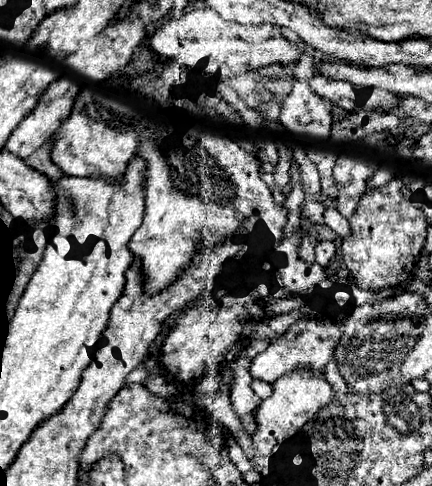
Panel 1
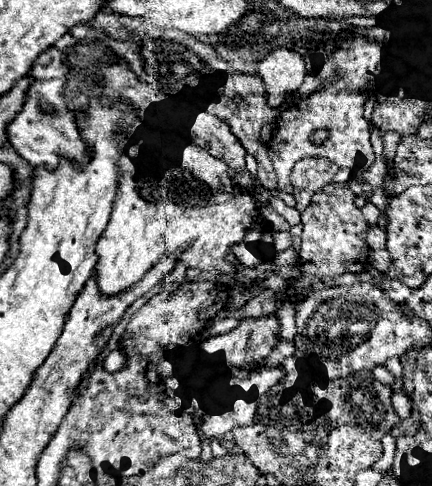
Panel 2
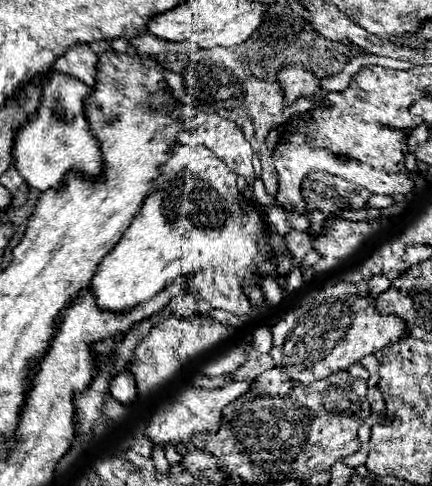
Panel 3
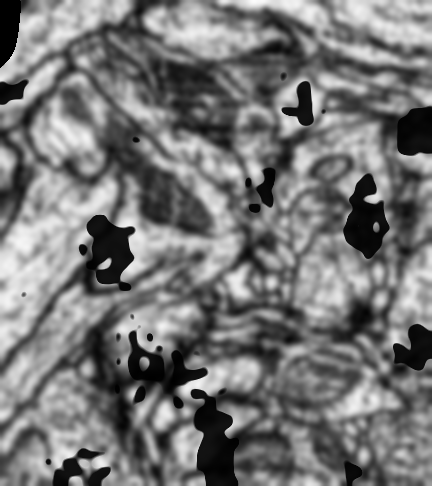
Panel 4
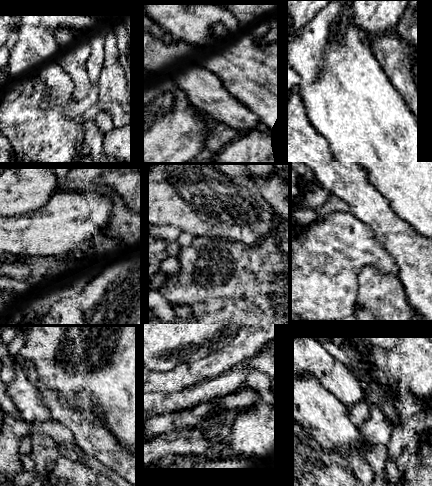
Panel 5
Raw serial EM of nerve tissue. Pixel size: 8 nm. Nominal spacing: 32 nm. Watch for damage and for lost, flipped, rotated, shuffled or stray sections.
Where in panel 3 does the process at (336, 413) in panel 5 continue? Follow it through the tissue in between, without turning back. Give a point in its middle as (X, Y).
(181, 409)

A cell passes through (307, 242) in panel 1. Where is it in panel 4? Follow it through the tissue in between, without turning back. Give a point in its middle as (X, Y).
(256, 281)

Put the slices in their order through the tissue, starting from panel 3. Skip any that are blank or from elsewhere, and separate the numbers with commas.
3, 2, 4, 1, 5

